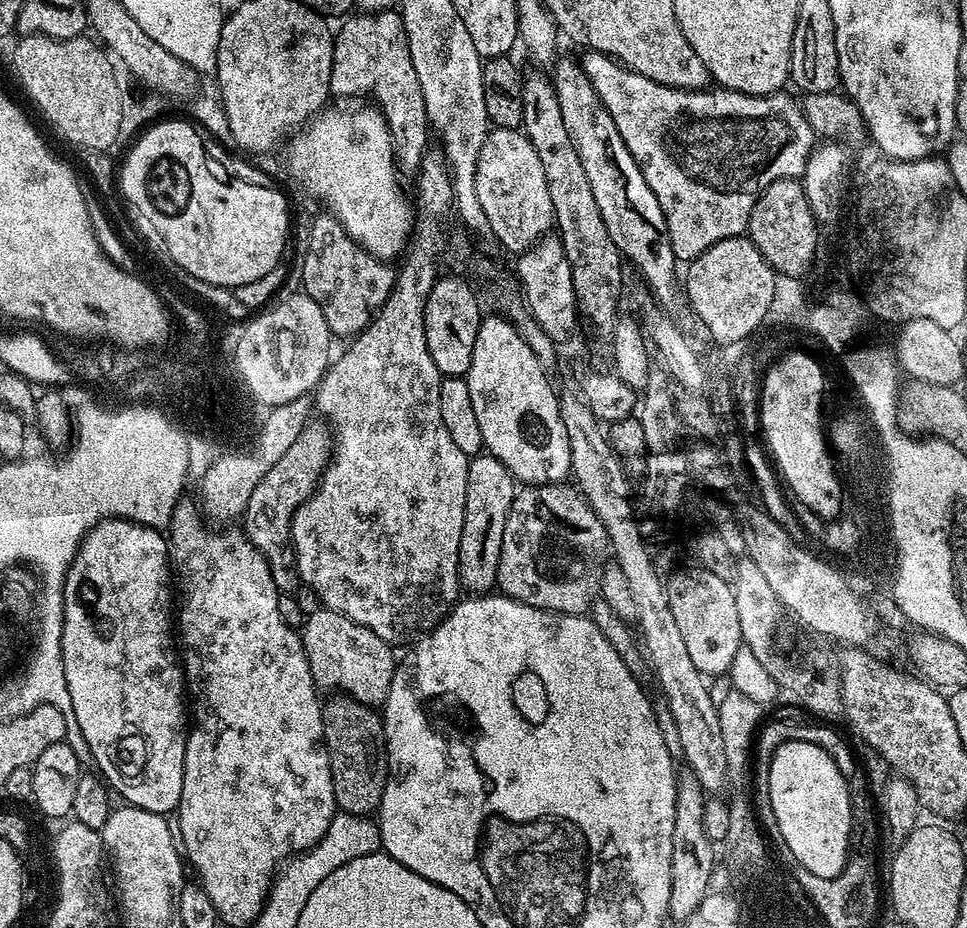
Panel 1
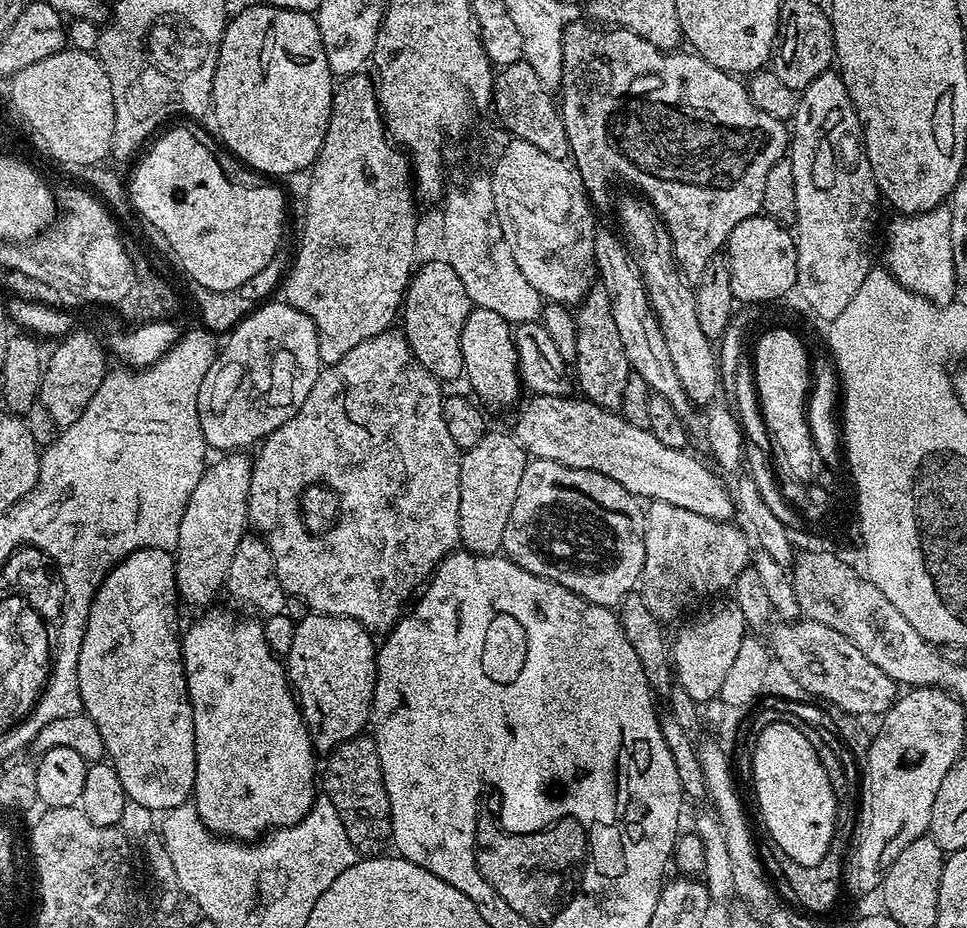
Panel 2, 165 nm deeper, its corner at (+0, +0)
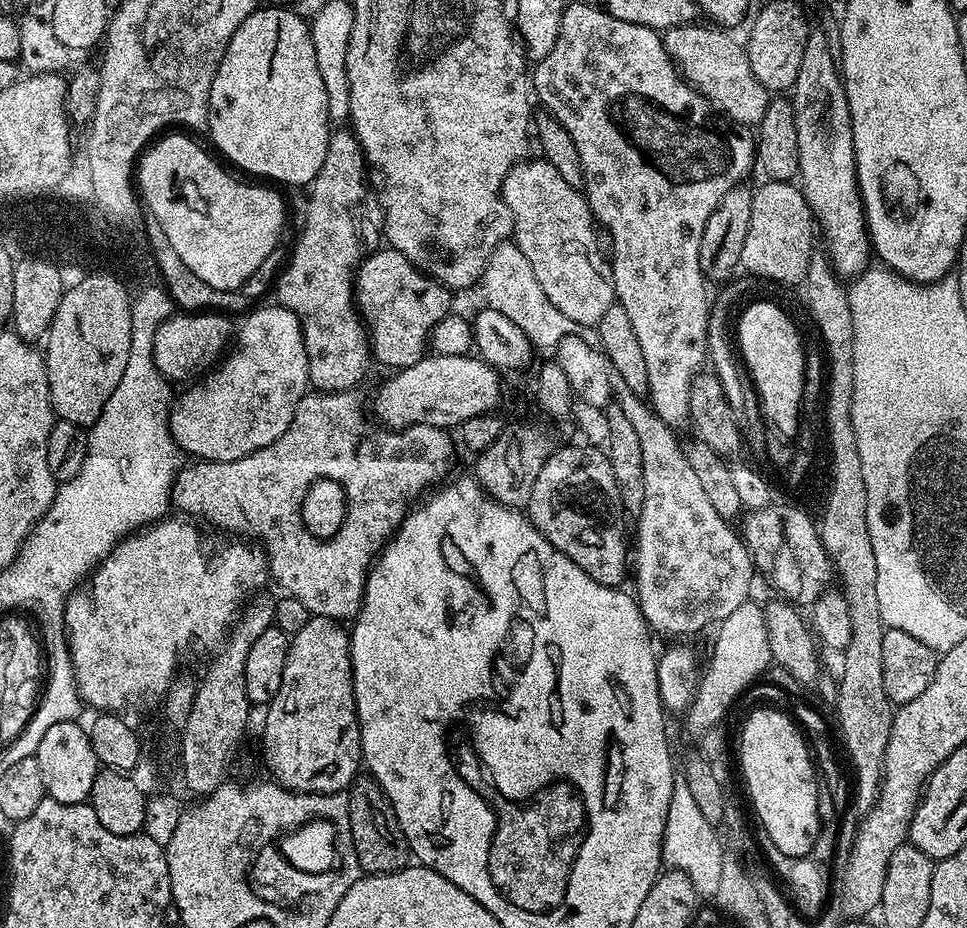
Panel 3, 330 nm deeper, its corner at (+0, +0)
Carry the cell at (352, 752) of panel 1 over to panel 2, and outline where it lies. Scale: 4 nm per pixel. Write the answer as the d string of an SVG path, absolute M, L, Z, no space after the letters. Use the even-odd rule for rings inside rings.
M361 734L354 738L350 738L346 742L339 744L338 747L333 748L331 752L327 753L326 760L328 760L328 769L326 769L325 772L323 769L322 772L322 792L323 795L332 800L334 810L337 811L338 818L341 819L341 824L344 827L344 835L350 838L350 842L356 848L357 853L359 853L361 857L367 858L369 856L377 855L377 853L383 849L380 847L382 847L384 843L386 845L389 843L392 834L392 815L390 814L390 798L386 794L386 782L382 778L382 762L378 758L378 746L376 745L375 739L368 734Z

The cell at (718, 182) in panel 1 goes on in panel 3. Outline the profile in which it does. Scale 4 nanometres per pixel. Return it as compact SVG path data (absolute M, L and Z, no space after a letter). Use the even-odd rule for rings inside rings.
M586 2L580 4L569 3L562 14L562 26L558 26L558 40L554 42L554 50L546 54L546 58L539 61L531 69L530 79L534 89L534 96L542 103L543 111L551 114L556 121L574 138L574 146L578 146L578 158L582 162L584 171L583 193L588 201L588 208L592 211L597 225L608 227L608 236L612 239L610 248L610 263L612 265L612 285L616 291L615 303L626 310L630 318L630 326L634 326L634 334L642 346L642 355L646 358L646 378L648 379L647 399L652 411L673 430L680 430L683 424L689 423L690 390L692 379L705 366L708 356L707 324L710 317L710 293L708 294L706 281L700 269L700 247L702 246L702 230L706 230L706 222L710 222L710 214L718 206L718 202L732 188L741 187L744 180L751 174L757 163L756 142L747 127L733 123L727 118L713 114L714 108L691 84L687 83L677 69L671 54L667 52L661 33L654 28L647 28L634 22L622 22L622 18L614 18L600 8L590 6Z

